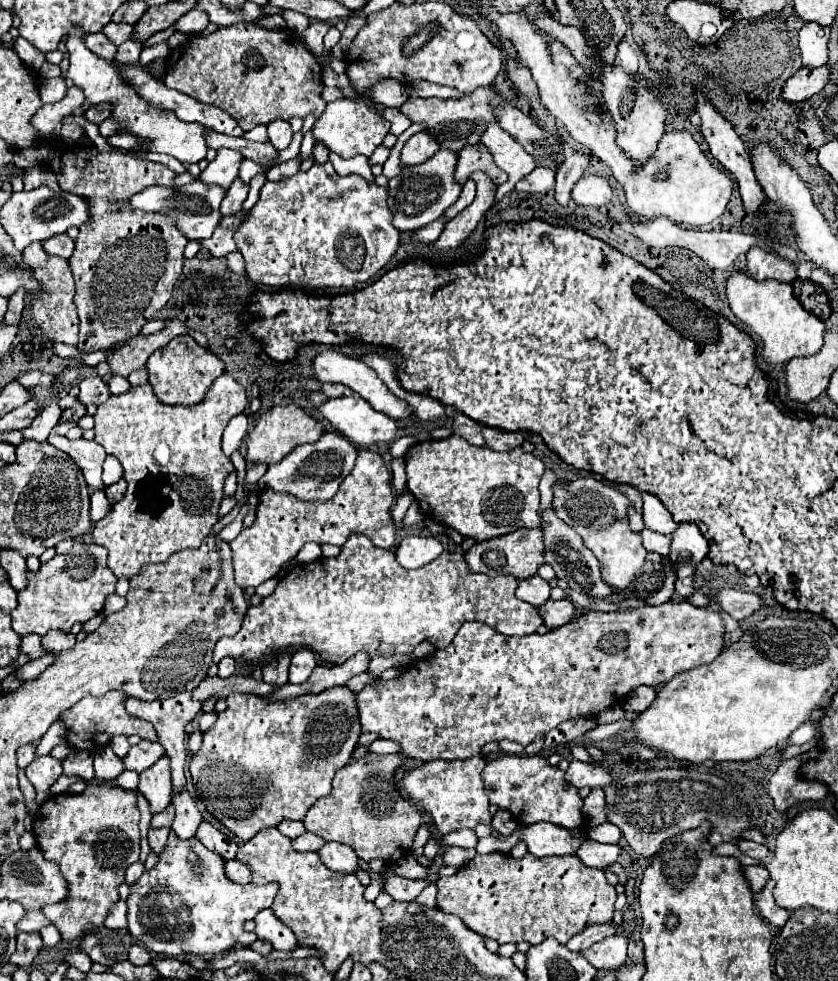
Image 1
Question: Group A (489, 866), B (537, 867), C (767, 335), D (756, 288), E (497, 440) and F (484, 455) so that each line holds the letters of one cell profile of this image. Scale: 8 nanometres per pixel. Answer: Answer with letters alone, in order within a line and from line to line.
A B
C D
E
F

